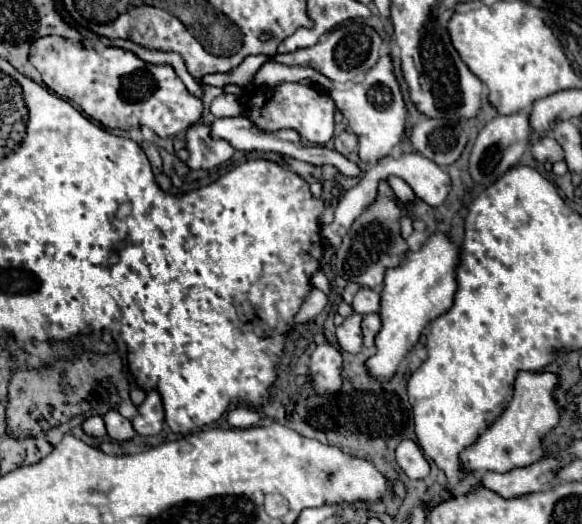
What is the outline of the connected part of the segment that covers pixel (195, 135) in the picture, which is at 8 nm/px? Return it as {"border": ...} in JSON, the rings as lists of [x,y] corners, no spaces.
{"border":[[[195,123],[187,131],[187,143],[189,159],[187,167],[191,169],[211,169],[223,161],[227,161],[235,149],[225,139],[213,139],[211,137],[211,125],[209,123]]]}

